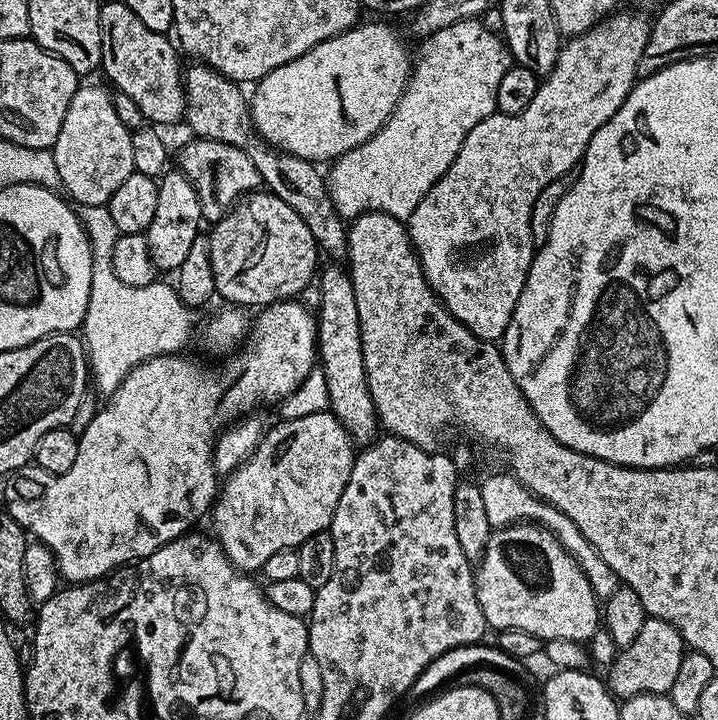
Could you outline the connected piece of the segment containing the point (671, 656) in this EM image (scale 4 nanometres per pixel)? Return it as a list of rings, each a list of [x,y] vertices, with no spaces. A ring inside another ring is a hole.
[[[648,618],[645,621],[641,628],[639,625],[635,629],[628,647],[619,653],[618,658],[612,661],[607,669],[608,680],[620,698],[671,693],[674,678],[678,675],[678,666],[682,666],[686,645],[678,638],[675,626],[655,618]]]

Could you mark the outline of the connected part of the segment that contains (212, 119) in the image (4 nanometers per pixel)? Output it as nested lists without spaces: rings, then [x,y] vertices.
[[[192,62],[182,72],[184,90],[184,122],[187,122],[192,134],[199,139],[222,141],[235,148],[243,148],[251,158],[252,167],[258,170],[261,181],[273,179],[280,164],[288,162],[288,152],[275,149],[259,134],[254,132],[251,105],[247,95],[240,90],[241,85],[228,79],[215,68],[203,62]]]

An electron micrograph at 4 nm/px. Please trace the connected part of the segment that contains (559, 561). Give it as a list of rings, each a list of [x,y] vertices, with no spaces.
[[[520,524],[517,526],[509,526],[493,531],[490,542],[488,543],[487,554],[484,556],[480,564],[480,570],[475,573],[476,577],[476,597],[482,606],[482,614],[484,615],[485,625],[492,630],[512,629],[514,631],[524,631],[528,635],[534,635],[540,641],[547,642],[550,640],[570,640],[577,642],[591,641],[592,636],[595,635],[598,625],[602,620],[602,608],[598,603],[595,591],[591,588],[587,576],[580,569],[579,564],[576,563],[573,556],[565,551],[558,543],[555,536],[549,531],[543,532],[540,526],[532,524]]]

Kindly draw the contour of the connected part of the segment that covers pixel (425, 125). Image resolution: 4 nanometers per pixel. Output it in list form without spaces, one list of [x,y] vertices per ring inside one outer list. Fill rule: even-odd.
[[[469,18],[446,26],[427,37],[428,53],[424,60],[415,61],[404,93],[396,103],[396,109],[388,116],[388,121],[366,142],[354,150],[342,154],[331,165],[332,173],[327,173],[327,191],[335,210],[341,217],[355,218],[364,212],[385,212],[401,222],[414,214],[418,202],[446,174],[450,162],[458,154],[466,134],[478,126],[488,116],[496,112],[498,82],[510,66],[510,56],[502,43],[479,19]]]

